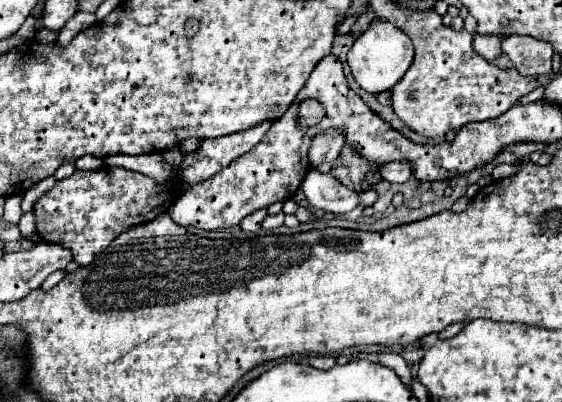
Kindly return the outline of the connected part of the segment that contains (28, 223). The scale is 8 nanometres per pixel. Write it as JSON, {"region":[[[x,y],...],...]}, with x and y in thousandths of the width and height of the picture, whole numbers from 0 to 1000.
{"region":[[[46,527],[36,552],[32,552],[32,567],[39,577],[43,592],[57,592],[57,582],[64,582],[64,547],[60,547],[60,527]]]}

